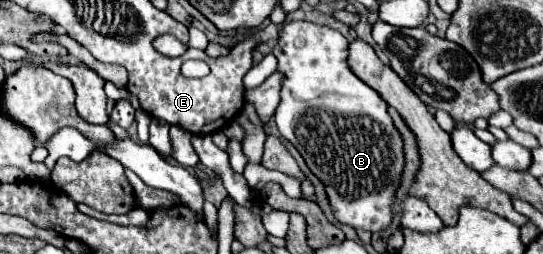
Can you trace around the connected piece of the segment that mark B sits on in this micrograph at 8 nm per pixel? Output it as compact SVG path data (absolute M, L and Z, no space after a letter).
M291 20L279 30L273 56L277 58L277 70L283 76L281 102L275 112L277 128L281 136L299 150L311 172L325 184L335 218L355 230L363 228L369 232L379 232L387 228L393 216L391 204L395 198L395 188L399 186L399 176L405 164L403 142L387 114L387 104L375 90L351 72L347 64L349 42L341 32L329 26Z

